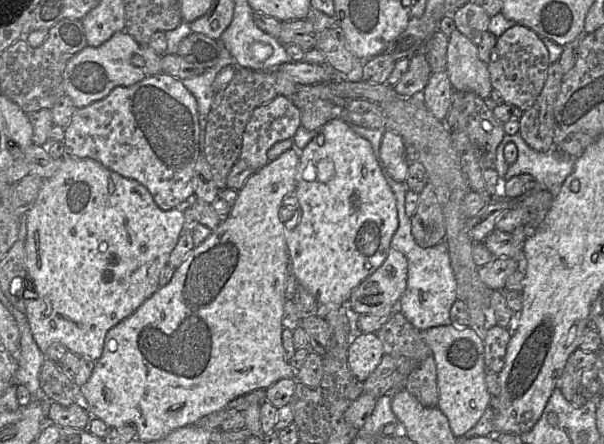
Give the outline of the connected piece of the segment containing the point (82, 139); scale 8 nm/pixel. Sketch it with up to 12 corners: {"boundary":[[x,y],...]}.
{"boundary":[[166,73],[76,110],[65,155],[194,192],[197,101]]}

